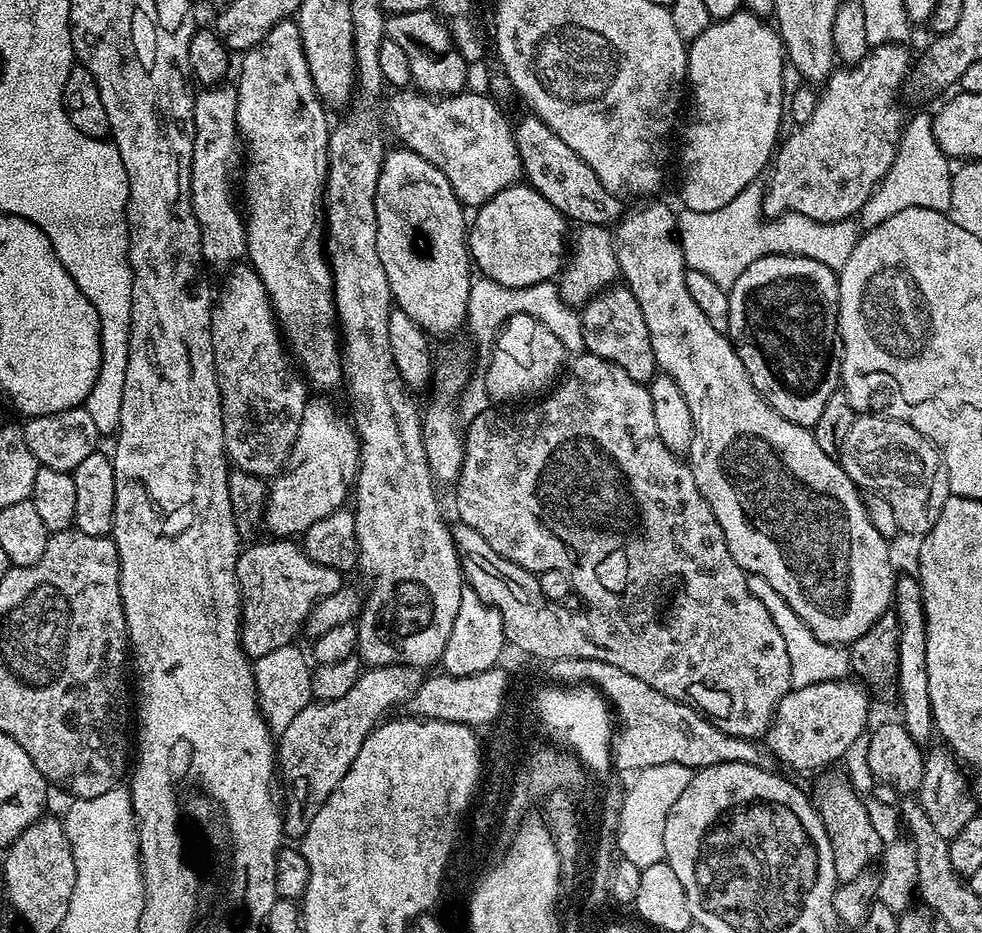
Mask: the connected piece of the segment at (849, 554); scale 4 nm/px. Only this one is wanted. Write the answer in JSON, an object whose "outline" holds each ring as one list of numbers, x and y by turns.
{"outline":[[652,204,649,208,636,208,633,212,625,211,622,219,615,225,614,240,616,243,616,260,620,263,619,273,622,275,623,283,634,294,634,298,638,302,638,306,642,310,642,314,646,318,646,330,650,330,650,346,654,346,654,358,656,359,656,367,665,376,673,376,678,382,678,390,682,390,682,398,686,398,686,403,690,406,690,414,694,414,694,430,696,437,690,446,687,459,690,461,690,467,694,474,694,482,700,487,700,492,706,498,706,502,712,508,714,518,718,518,718,526,722,526,722,534,726,534,726,542,730,554,734,558,734,562,738,562,738,566,743,572,748,573,749,576,761,576,766,578,766,582,770,582,770,586,774,586,774,590,778,590,778,594,782,594,782,598,786,598,786,602,790,606,790,610,794,610,794,614,798,614,798,618,802,618,802,622,806,622,806,626,810,626,810,630,816,635,819,640,827,644,839,644,841,646,851,646,858,638,862,638,862,634,866,634,866,630,870,630,870,626,874,626,874,622,878,622,878,618,882,618,882,614,889,611,894,604,894,589,896,586,896,576,892,572,892,560,888,557,889,541,882,534,878,534,878,530,874,530,874,526,870,522,870,518,866,518,866,510,864,509,864,501,862,499,861,489,856,487,854,481,849,478,844,472,844,467,840,465,837,457,825,454,822,449,818,447,818,442,814,438,811,430,798,426,794,422,790,422,786,418,782,418,782,414,778,414,778,410,771,408,767,402,764,401,758,389,754,386,754,382,750,382,750,374,746,374,746,366,742,366,742,358,738,358,736,347,732,345,732,341,728,339,725,333,714,330,714,326,710,326,710,322,706,319,706,314,702,314,702,309,696,305,694,298,690,298,690,290,686,290,686,265,684,262,684,252,680,248,680,241,678,239,678,216,674,211,671,212,664,204]]}

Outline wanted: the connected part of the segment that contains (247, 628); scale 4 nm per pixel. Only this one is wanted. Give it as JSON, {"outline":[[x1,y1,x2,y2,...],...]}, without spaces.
{"outline":[[272,538,269,544,256,544,253,548,245,547,236,558,236,583,246,597,242,608,242,623,240,625,240,647,245,656,255,658,265,656,282,646,293,643,297,638,296,631,301,631,311,614,313,606,319,600,330,598,342,587,341,573,335,568,327,568,316,564,304,553,299,543,288,538]]}

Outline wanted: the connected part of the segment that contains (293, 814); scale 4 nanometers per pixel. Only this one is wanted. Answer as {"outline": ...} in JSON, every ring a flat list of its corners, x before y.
{"outline":[[403,665,369,667,361,671,354,686,350,686,342,698,307,704,296,715,294,722,279,733,274,751,278,780,284,783,282,832,285,837,299,838,306,834,310,822,314,822,314,814,318,814,318,810,342,782,358,750,362,750,362,742,381,723,384,712,398,704,407,705,408,699,418,690,421,679,415,669]]}

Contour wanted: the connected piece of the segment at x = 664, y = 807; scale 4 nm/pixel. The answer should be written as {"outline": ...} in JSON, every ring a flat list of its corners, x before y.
{"outline":[[681,764,650,766,649,768,643,768,641,772,635,773,633,780,636,781,629,786,628,793,623,793,620,805,620,827,617,834,617,844,620,847,622,855,638,868,642,869,646,866,654,866,664,860,666,818,670,814,674,802,678,802,678,798,682,798,682,790,686,790,686,786,690,786,693,775,693,769]]}

